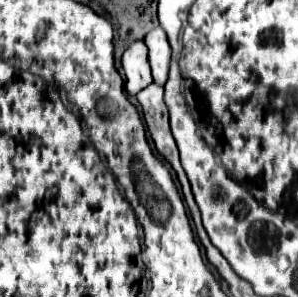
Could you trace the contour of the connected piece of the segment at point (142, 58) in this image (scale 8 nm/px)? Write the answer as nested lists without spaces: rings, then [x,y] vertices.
[[[135,41],[127,47],[121,57],[121,65],[125,71],[125,89],[129,95],[137,95],[143,87],[147,87],[153,77],[147,63],[147,47],[143,41]]]

